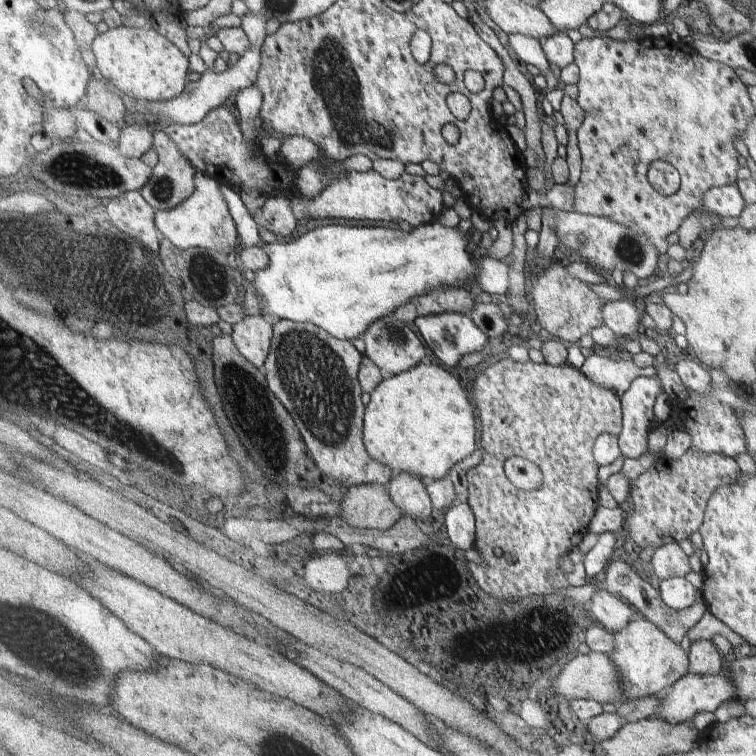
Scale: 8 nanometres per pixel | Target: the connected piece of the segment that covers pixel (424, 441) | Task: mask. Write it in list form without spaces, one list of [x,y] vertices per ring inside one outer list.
[[[424,361],[398,375],[387,376],[370,394],[364,416],[365,446],[373,460],[389,466],[394,478],[401,472],[411,472],[423,481],[441,480],[451,472],[455,464],[471,456],[479,447],[477,430],[476,405],[469,396],[465,385],[459,384],[454,370],[443,364],[432,364]]]

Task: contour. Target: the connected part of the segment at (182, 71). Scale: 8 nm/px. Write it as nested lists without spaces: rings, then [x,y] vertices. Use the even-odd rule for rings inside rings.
[[[125,24],[103,29],[93,43],[93,51],[101,76],[138,102],[173,100],[184,92],[187,85],[189,58],[155,28],[144,30]]]

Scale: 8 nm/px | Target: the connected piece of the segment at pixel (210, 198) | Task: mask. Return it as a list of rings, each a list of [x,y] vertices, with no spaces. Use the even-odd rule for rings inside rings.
[[[196,172],[196,190],[183,204],[168,211],[156,211],[155,224],[161,237],[168,238],[181,250],[203,248],[220,253],[230,253],[237,246],[237,226],[227,208],[219,187],[223,186],[213,176]]]

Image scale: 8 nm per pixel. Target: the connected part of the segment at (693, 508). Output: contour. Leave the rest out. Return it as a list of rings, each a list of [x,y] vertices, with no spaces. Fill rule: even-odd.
[[[689,448],[680,458],[656,461],[634,483],[625,523],[638,549],[658,549],[671,542],[683,542],[699,531],[708,502],[717,488],[737,482],[741,468],[727,454],[701,452]]]

